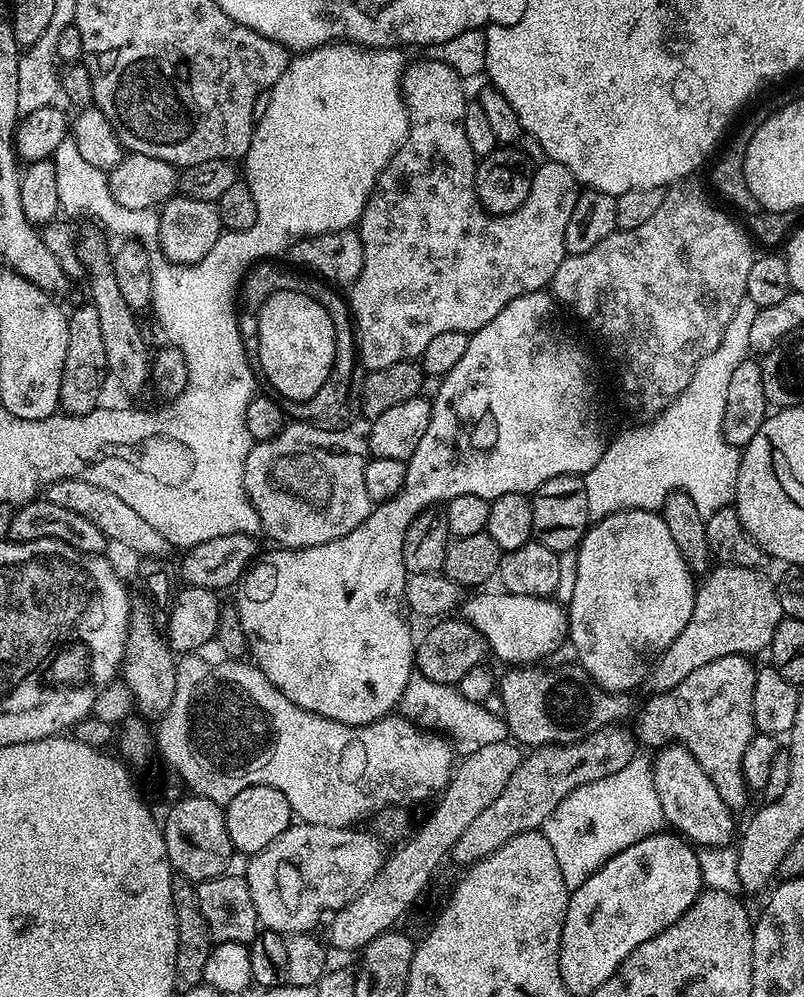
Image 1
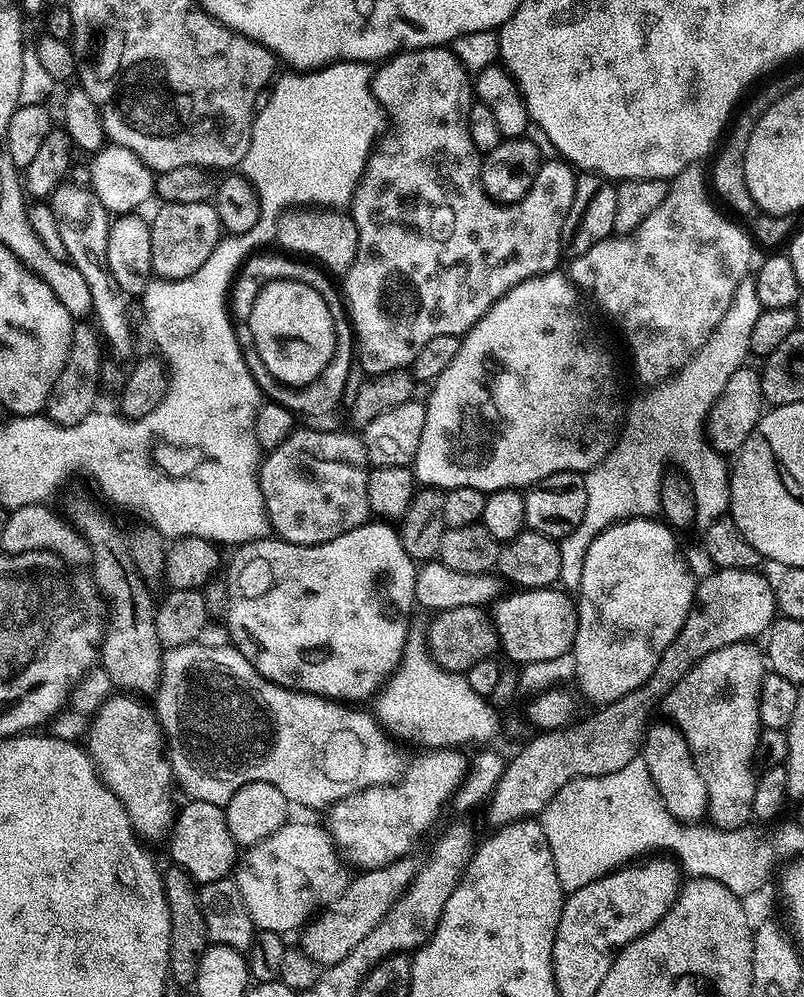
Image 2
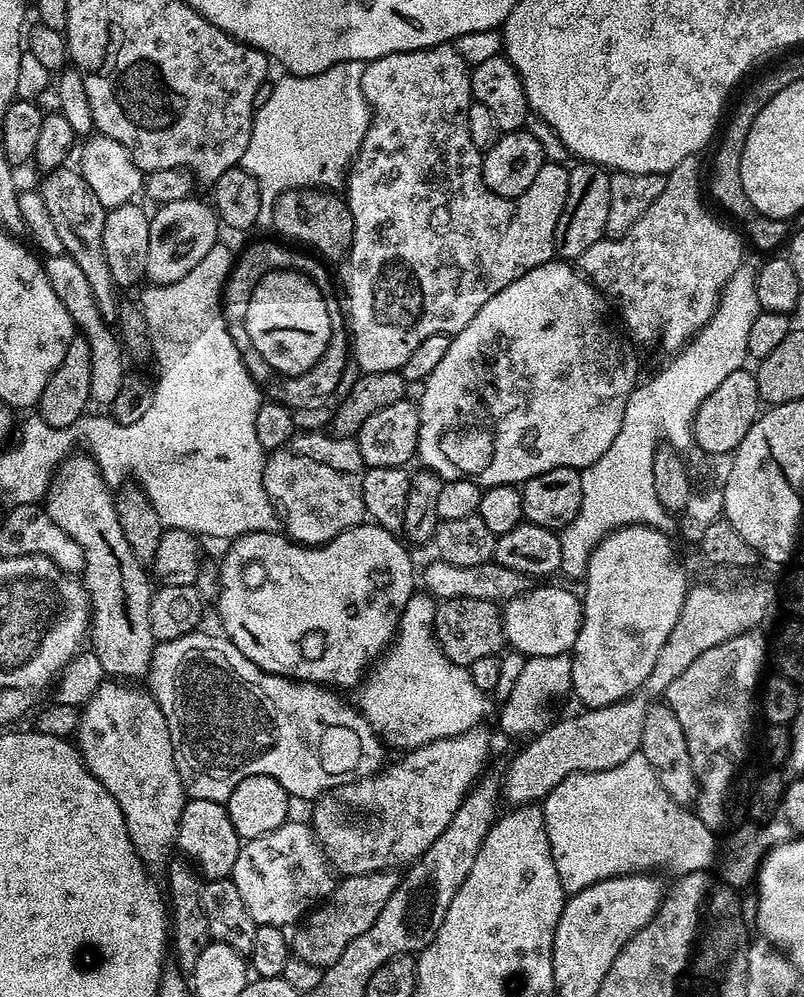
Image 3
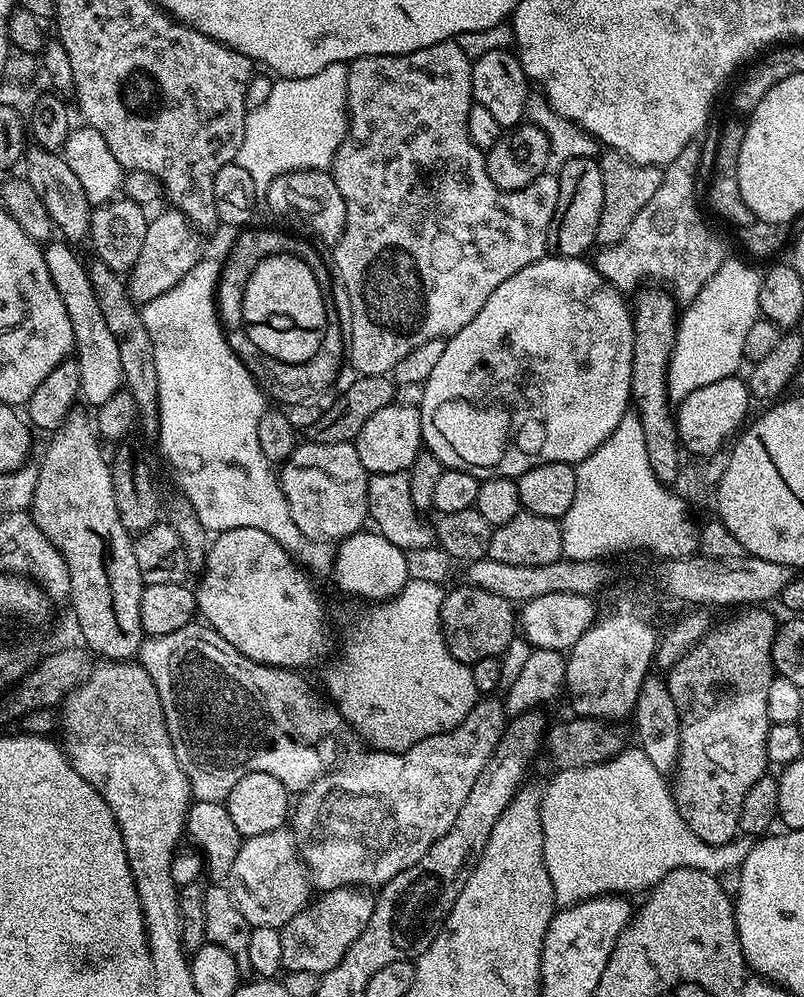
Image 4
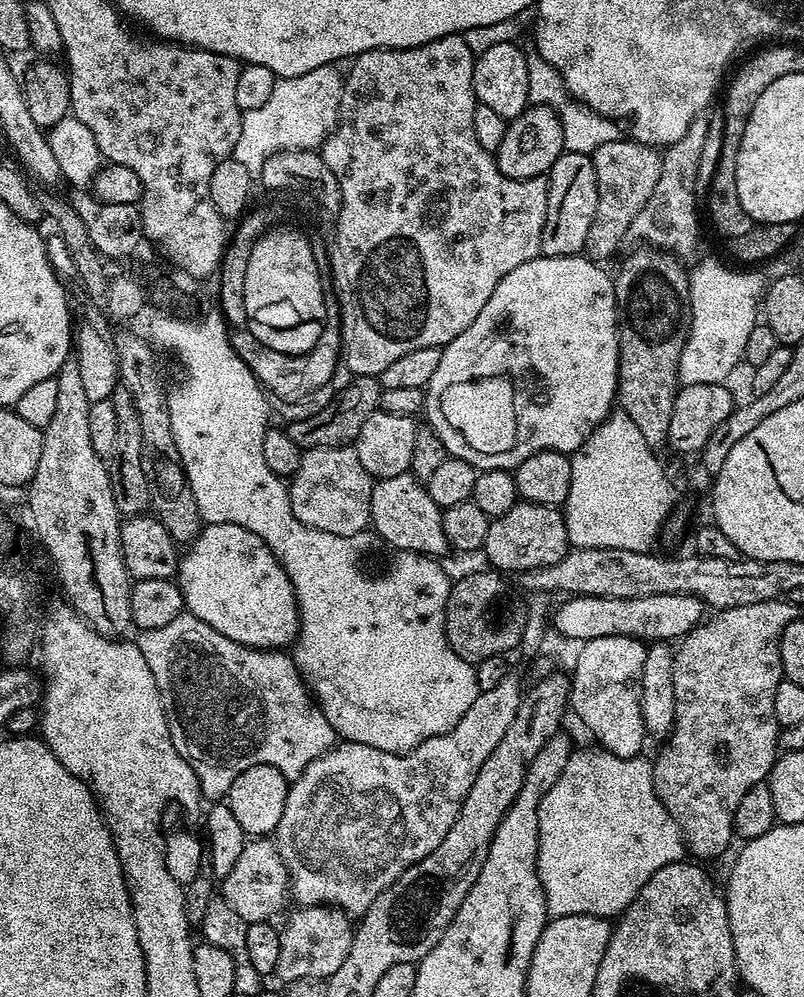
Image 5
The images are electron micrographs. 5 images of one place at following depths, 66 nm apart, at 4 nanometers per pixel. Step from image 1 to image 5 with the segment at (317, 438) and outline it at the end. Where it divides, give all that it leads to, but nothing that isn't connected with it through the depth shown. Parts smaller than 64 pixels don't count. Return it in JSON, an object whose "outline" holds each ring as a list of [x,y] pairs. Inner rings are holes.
{"outline":[[[355,447],[309,448],[301,455],[300,465],[290,477],[288,493],[292,513],[311,528],[326,534],[359,536],[369,527],[370,498],[374,477],[362,466]]]}

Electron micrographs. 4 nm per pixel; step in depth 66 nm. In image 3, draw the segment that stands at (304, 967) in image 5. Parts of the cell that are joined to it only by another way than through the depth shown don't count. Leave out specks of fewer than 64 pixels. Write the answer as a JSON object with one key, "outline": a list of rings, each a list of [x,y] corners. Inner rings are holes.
{"outline":[[[396,870],[343,877],[333,887],[330,899],[313,907],[295,925],[296,933],[291,933],[290,936],[291,955],[322,970],[338,962],[338,958],[342,958],[342,950],[346,950],[346,946],[350,946],[350,942],[354,942],[358,934],[366,934],[366,930],[374,926],[374,918],[382,914],[382,906],[386,906],[386,898],[394,894],[394,890],[400,884],[400,877],[401,873]]]}

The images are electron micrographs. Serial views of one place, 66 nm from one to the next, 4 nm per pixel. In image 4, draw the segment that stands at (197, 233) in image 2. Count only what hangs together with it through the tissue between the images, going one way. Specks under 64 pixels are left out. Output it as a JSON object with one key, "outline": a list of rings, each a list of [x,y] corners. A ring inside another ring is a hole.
{"outline":[[[175,210],[167,211],[149,219],[142,251],[138,253],[138,262],[134,262],[134,266],[126,274],[128,299],[137,306],[158,298],[158,294],[166,294],[166,290],[181,287],[184,275],[199,265],[196,263],[200,260],[200,248],[192,237],[193,229],[189,221]]]}

